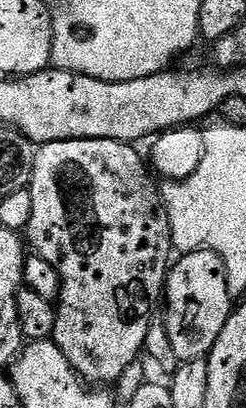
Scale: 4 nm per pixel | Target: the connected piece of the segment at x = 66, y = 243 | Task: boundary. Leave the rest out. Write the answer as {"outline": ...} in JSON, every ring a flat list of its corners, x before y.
{"outline":[[61,140,60,142,48,142,35,151,34,169,30,175,29,190,32,194,32,218,28,218,28,226,24,236,29,247,37,255,44,257,48,262,52,262,52,266,56,266,56,270,62,279,62,294,56,304,58,317,56,318,56,330,52,339,56,346,60,346,64,358,68,358,68,362,74,367,75,372,90,386,117,385,120,374,124,374,124,370,128,370,128,366,132,366,143,355,148,330,155,319,154,307,157,304,159,307,160,301,163,299,166,274,169,272,172,263,172,255,170,256,170,252,172,253,170,219,166,213,166,201,162,199,159,185,154,185,155,177,148,167,143,153,141,156,134,148,137,147,133,143,124,140]]}

